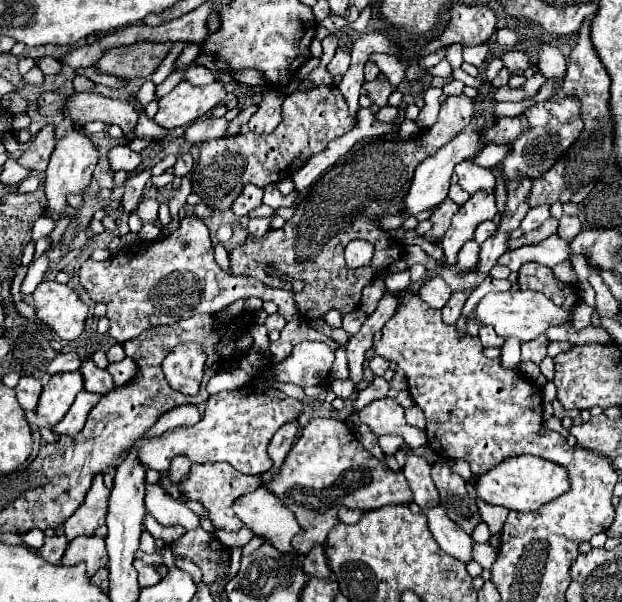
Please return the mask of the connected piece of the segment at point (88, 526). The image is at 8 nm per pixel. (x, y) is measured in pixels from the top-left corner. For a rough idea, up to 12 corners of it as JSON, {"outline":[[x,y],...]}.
{"outline":[[94,477],[84,503],[64,521],[66,541],[104,525],[110,489]]}

